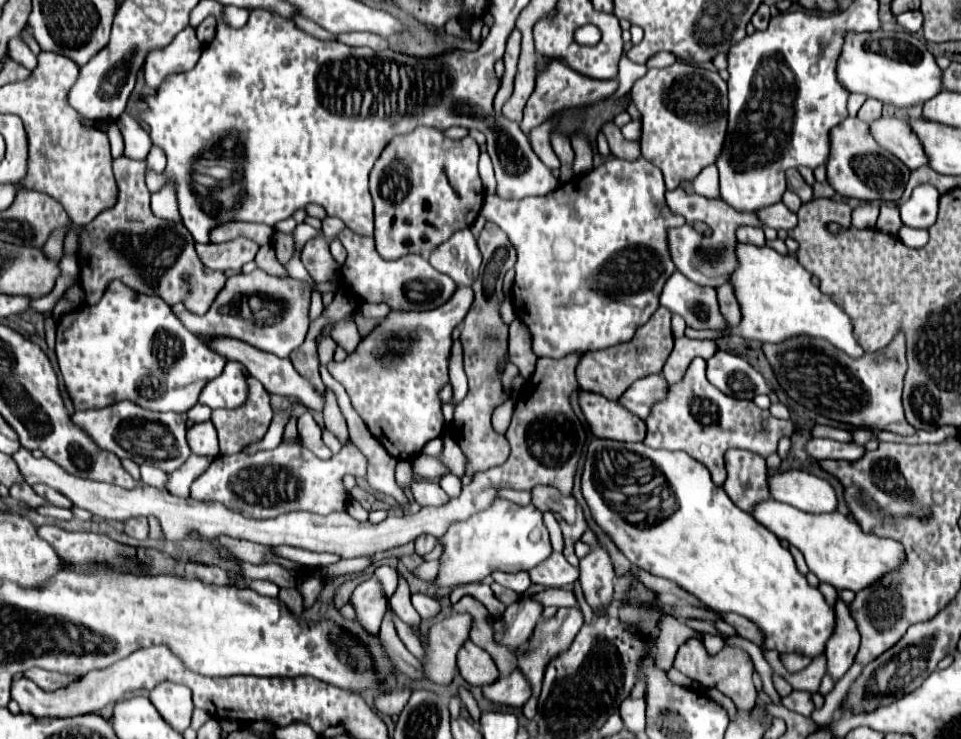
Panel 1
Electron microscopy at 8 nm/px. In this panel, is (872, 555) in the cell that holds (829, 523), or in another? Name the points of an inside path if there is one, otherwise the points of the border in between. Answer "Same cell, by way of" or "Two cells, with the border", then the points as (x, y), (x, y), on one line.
Same cell, by way of (854, 544)

